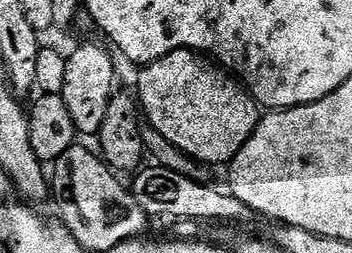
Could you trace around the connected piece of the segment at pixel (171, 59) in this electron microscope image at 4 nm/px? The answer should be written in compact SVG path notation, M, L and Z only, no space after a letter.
M174 51L140 71L137 98L146 122L190 159L208 165L230 164L259 126L261 108L247 88L202 54Z

